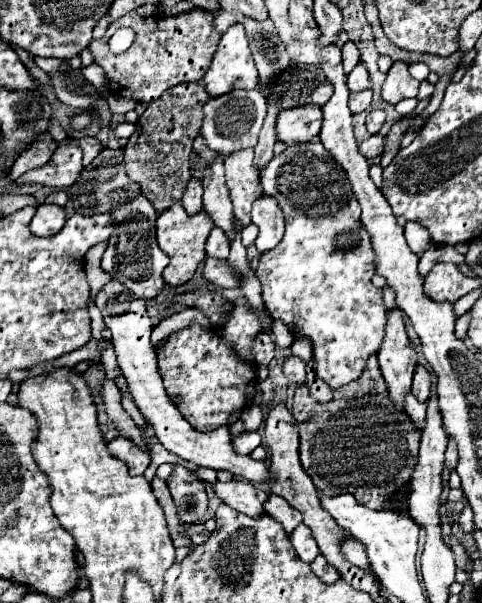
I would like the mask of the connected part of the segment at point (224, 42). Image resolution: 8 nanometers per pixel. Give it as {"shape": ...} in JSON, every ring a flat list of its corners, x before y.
{"shape":[[233,24,233,28,221,36,203,82,211,96,221,96,235,88,251,90,257,86,257,68,241,24]]}

